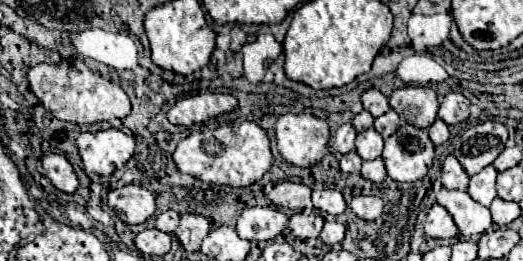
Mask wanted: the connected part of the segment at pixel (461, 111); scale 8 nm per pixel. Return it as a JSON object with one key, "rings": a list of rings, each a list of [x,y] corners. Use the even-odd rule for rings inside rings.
{"rings":[[[452,92],[452,94],[446,94],[440,108],[438,108],[438,118],[444,120],[446,124],[458,124],[458,122],[464,122],[470,114],[470,100],[460,94],[460,92]]]}

